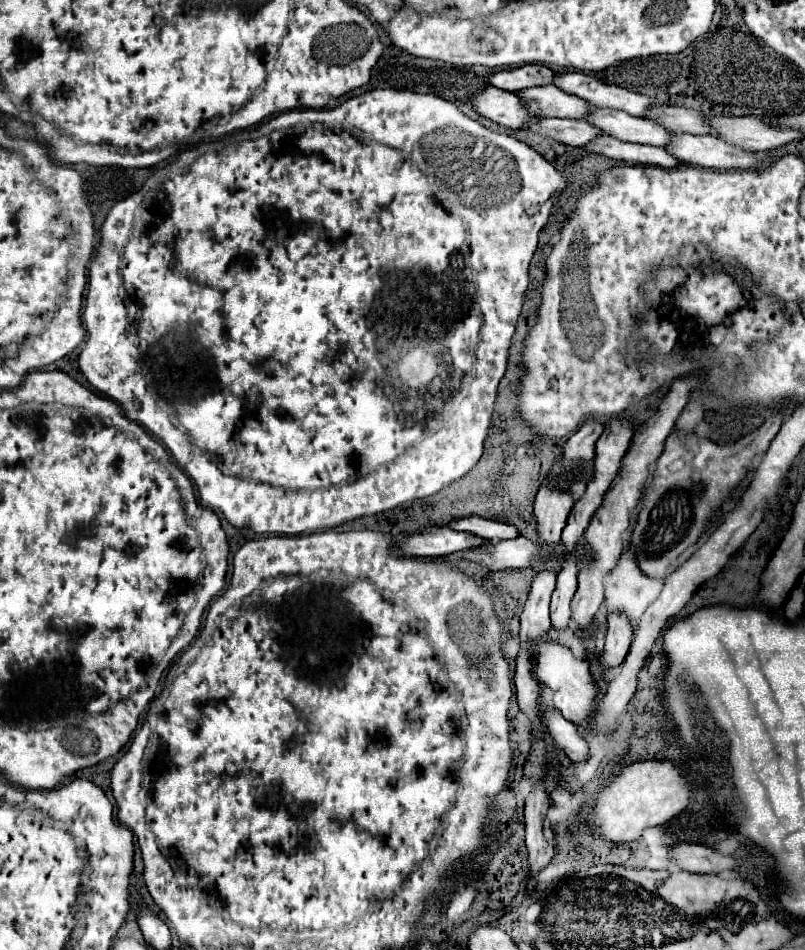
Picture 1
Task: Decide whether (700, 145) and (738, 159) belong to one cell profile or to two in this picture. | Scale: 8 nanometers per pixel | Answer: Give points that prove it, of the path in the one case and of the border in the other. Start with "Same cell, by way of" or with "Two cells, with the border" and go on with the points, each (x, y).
Same cell, by way of (734, 160)

